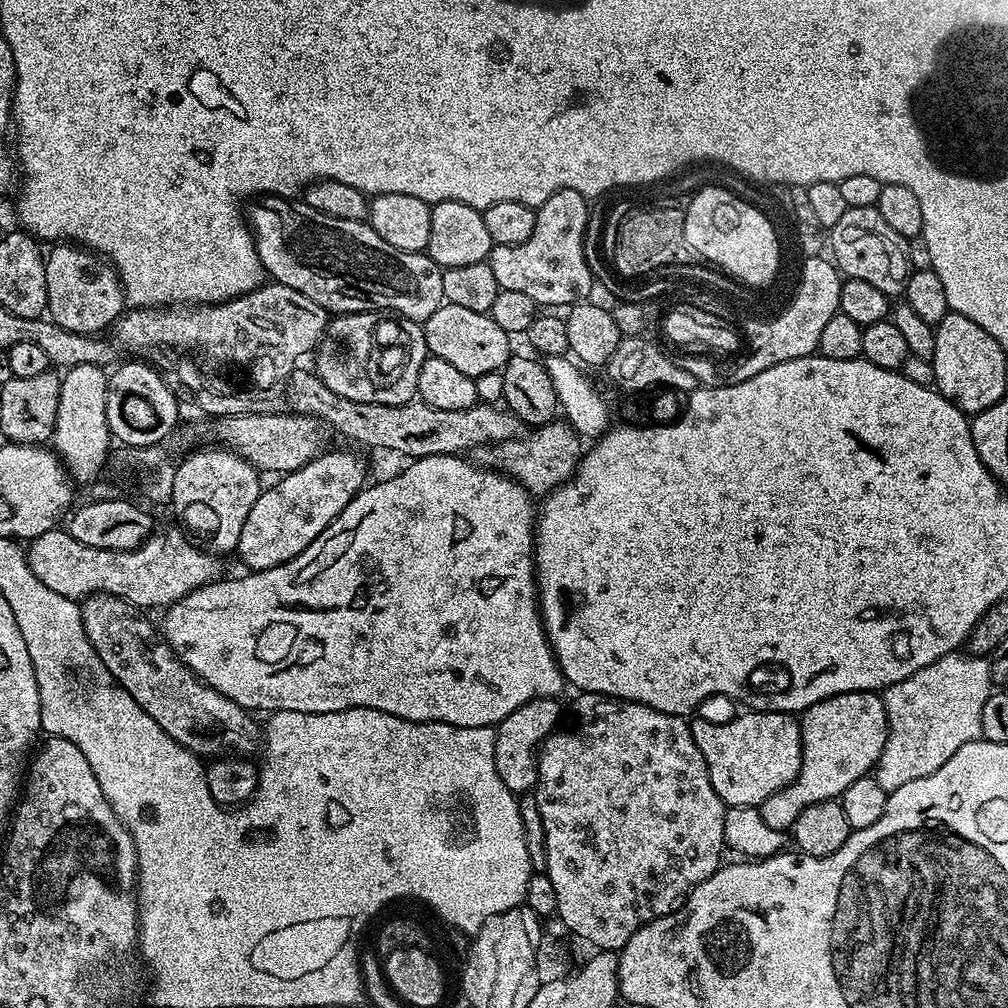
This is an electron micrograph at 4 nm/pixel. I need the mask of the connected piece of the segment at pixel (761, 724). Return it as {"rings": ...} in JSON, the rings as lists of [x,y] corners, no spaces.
{"rings":[[[741,711],[730,722],[691,721],[694,742],[706,758],[710,782],[725,805],[755,808],[770,794],[792,784],[802,766],[800,722],[790,712]]]}

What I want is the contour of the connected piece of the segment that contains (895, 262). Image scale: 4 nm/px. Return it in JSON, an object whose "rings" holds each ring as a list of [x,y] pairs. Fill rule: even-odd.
{"rings":[[[848,208],[838,221],[838,226],[830,229],[832,236],[831,259],[847,279],[859,278],[869,286],[882,290],[890,298],[903,293],[908,285],[910,265],[908,263],[908,241],[894,234],[890,225],[874,208]]]}

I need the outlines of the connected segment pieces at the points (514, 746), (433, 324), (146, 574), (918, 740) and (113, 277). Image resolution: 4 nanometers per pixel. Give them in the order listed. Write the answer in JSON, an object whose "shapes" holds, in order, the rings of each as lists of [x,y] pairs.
{"shapes":[[[[550,696],[531,700],[526,702],[526,706],[518,706],[518,710],[514,710],[514,714],[507,716],[501,724],[495,725],[494,766],[498,766],[498,778],[506,782],[510,791],[528,794],[535,789],[538,749],[561,723],[560,702]]],[[[445,302],[430,318],[423,320],[422,327],[429,353],[451,362],[462,374],[473,378],[501,371],[514,354],[510,335],[487,312],[465,310],[463,306]]],[[[57,526],[46,534],[34,538],[27,545],[28,565],[30,570],[34,570],[34,578],[38,578],[38,582],[50,586],[50,590],[54,590],[54,594],[62,594],[62,598],[80,602],[86,596],[93,596],[96,592],[105,592],[111,596],[122,598],[141,610],[167,609],[169,604],[186,598],[186,594],[206,586],[214,580],[221,579],[220,564],[216,561],[219,559],[189,539],[183,528],[179,526],[159,528],[149,532],[148,537],[136,548],[102,550],[94,546],[82,546],[82,542],[78,542],[78,538],[74,538],[63,527]]],[[[953,654],[943,656],[930,666],[922,666],[910,678],[902,678],[902,682],[894,682],[894,686],[883,689],[886,718],[888,719],[888,737],[882,750],[882,758],[876,763],[874,775],[878,786],[888,793],[898,790],[898,786],[906,786],[906,782],[914,782],[914,778],[926,778],[938,770],[966,742],[981,739],[982,706],[986,706],[986,698],[994,690],[992,665],[985,657],[971,654]]],[[[56,242],[53,243],[49,248],[52,249],[47,249],[44,258],[44,265],[46,266],[46,298],[48,299],[47,315],[50,317],[50,319],[58,326],[62,326],[63,328],[65,328],[66,330],[70,330],[71,332],[87,332],[89,334],[100,334],[105,331],[103,328],[111,329],[113,325],[115,325],[116,321],[120,319],[122,313],[125,311],[126,308],[124,288],[120,285],[119,272],[117,272],[116,269],[113,268],[112,265],[109,264],[103,256],[79,244],[73,244],[71,242]]]]}

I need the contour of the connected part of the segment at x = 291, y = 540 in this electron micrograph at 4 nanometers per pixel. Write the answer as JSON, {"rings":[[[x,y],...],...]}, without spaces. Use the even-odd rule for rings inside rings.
{"rings":[[[321,451],[298,470],[283,473],[277,484],[269,488],[267,485],[261,491],[242,526],[235,551],[248,572],[270,570],[298,558],[298,554],[302,554],[302,550],[306,550],[306,546],[310,546],[310,542],[314,542],[314,538],[318,538],[318,534],[322,534],[365,487],[369,479],[368,464],[358,453],[328,451]]]}

